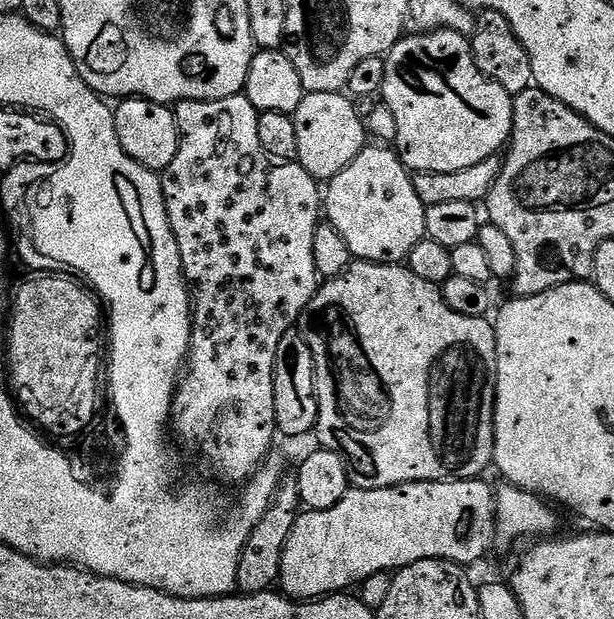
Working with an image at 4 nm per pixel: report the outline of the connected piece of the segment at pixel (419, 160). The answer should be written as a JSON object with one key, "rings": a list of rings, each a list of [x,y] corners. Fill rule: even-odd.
{"rings":[[[456,30],[411,32],[400,38],[397,45],[391,49],[391,53],[385,58],[385,84],[381,91],[381,102],[382,105],[389,108],[389,112],[393,112],[393,117],[397,119],[397,136],[393,146],[404,166],[412,172],[461,172],[461,168],[473,168],[473,164],[481,164],[481,160],[496,157],[508,145],[511,137],[513,108],[515,107],[512,94],[505,92],[505,88],[501,88],[501,84],[497,84],[483,75],[481,68],[477,68],[477,64],[473,60],[468,35],[459,34]]]}

